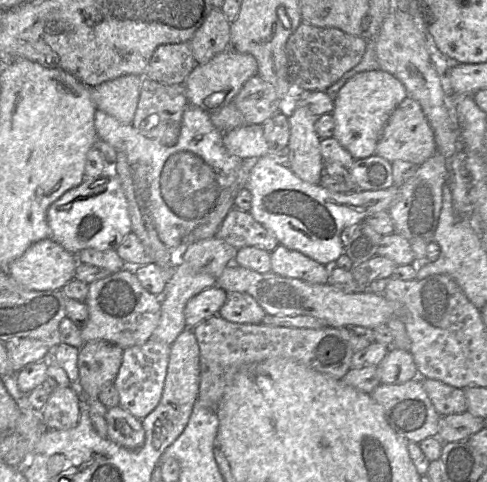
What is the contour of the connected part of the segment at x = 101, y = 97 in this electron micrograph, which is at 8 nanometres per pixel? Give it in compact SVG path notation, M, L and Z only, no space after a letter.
M123 75L91 89L97 110L102 110L124 124L131 124L137 109L143 76Z

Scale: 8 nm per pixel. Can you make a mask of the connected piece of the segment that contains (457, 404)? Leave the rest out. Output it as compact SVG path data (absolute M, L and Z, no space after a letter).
M422 378L422 383L436 411L441 416L467 411L464 389L429 378Z

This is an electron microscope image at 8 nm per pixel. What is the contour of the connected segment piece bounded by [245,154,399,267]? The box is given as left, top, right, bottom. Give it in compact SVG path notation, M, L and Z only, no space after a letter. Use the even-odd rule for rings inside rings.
M272 154L258 158L250 169L245 188L252 196L249 213L274 234L280 245L296 250L318 263L331 267L344 253L345 230L368 216L389 210L399 186L384 190L332 192L321 184L310 184L296 176L287 163Z

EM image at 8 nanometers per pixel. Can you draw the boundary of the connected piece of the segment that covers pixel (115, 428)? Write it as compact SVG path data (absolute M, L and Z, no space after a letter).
M116 406L107 410L105 420L108 426L108 438L127 449L138 449L145 441L145 431L141 420L129 411Z

